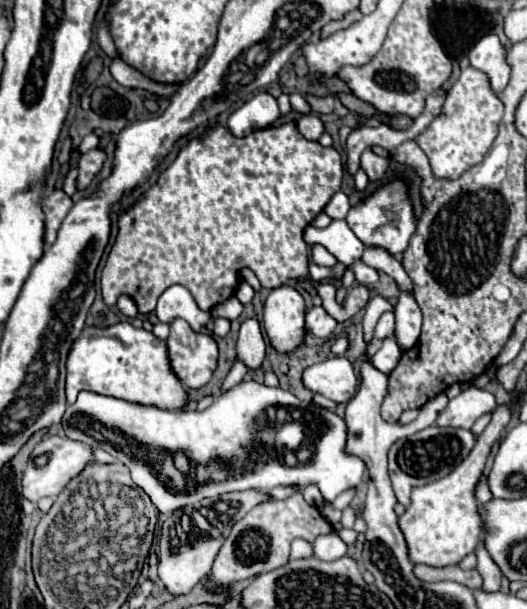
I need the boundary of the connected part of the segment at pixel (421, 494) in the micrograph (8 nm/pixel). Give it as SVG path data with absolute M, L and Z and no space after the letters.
M499 406L493 412L493 418L487 424L487 428L475 440L475 446L465 458L465 462L461 462L445 478L439 478L437 482L431 482L413 490L411 506L399 518L399 526L409 546L409 558L415 564L427 564L437 568L451 566L451 564L459 564L467 554L475 550L481 536L481 528L483 528L479 502L475 498L475 486L479 484L479 478L483 476L485 460L491 448L497 444L499 436L505 432L509 420L511 420L511 408Z

